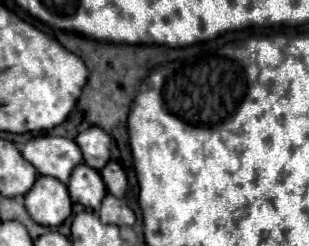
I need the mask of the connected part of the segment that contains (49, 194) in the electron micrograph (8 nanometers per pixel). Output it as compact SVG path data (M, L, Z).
M40 176L24 196L30 218L40 226L60 226L72 214L68 188L50 176Z

